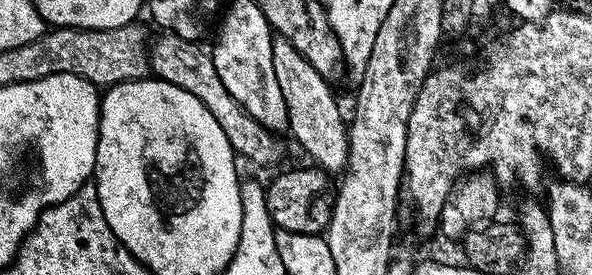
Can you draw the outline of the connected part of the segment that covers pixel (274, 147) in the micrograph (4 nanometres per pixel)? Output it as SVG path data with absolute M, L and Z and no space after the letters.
M165 33L164 38L160 38L151 43L150 46L150 70L155 77L161 78L163 82L174 84L190 96L198 96L202 104L218 120L218 128L226 132L226 140L230 140L233 151L242 157L248 157L252 161L253 167L272 166L280 158L280 142L277 135L271 130L267 130L250 114L240 106L238 100L226 90L226 85L222 84L218 72L215 71L214 60L207 49L203 50L203 45L187 42L185 38L180 38L176 34Z

